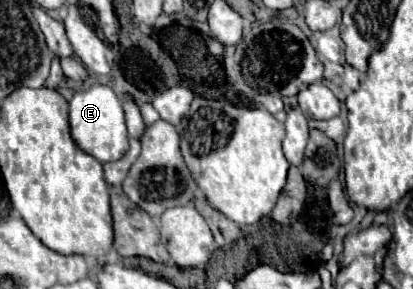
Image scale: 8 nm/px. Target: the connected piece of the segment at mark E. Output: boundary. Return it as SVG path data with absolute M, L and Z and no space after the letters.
M92 85L78 91L70 101L70 129L78 147L100 163L118 161L128 149L128 131L124 121L124 109L118 95L108 85Z

